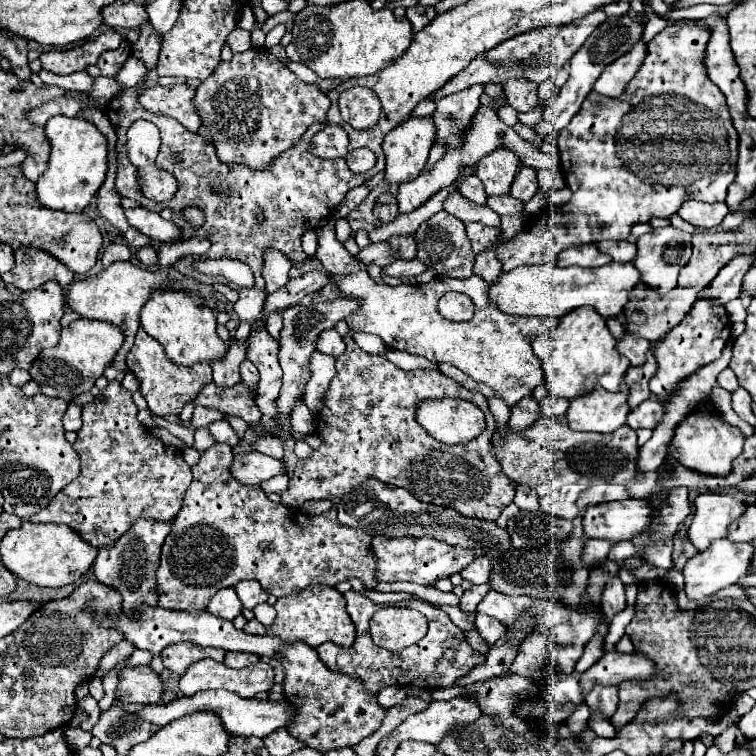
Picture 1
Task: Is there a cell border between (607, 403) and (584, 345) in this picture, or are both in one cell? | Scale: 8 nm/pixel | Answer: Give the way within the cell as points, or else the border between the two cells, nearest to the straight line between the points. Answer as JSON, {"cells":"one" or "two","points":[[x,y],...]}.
{"cells":"two","points":[[570,401],[591,392],[595,385],[600,385],[608,392],[616,393],[620,391],[622,384]]}

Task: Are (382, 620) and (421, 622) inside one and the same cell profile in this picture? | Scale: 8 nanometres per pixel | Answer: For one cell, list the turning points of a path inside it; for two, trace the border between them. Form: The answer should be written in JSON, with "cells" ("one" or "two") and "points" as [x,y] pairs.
{"cells":"one","points":[[401,630]]}

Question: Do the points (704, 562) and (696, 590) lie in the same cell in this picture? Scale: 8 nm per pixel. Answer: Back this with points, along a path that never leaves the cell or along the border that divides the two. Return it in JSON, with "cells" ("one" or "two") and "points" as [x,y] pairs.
{"cells":"one","points":[[701,588]]}

